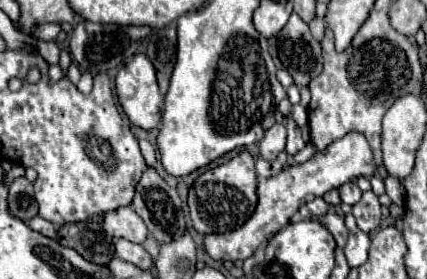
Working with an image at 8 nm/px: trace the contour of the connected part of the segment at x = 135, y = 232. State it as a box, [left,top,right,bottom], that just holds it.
[102,207,148,243]

